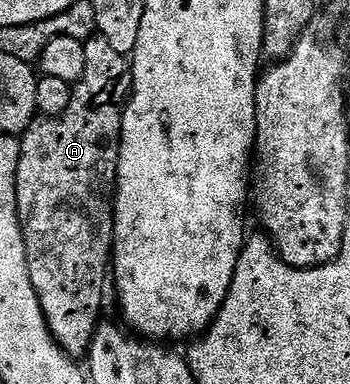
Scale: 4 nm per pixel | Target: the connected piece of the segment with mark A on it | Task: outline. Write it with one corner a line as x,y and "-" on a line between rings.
97,33
84,43
86,52
86,72
72,86
69,107
56,117
37,116
23,132
20,138
20,159
18,160
18,176
16,177
16,199
20,213
20,227
24,233
26,244
26,260
30,268
30,284
34,284
34,292
38,292
38,300
42,304
42,312
46,324
52,333
52,339
61,346
72,358
80,360
87,355
92,347
92,338
96,335
96,328
102,321
100,313
104,310
104,285
110,282
110,263
116,237
116,211
114,199
116,197
116,173
120,159
120,129
124,119
124,107
132,92
132,64
122,53
117,52
106,40
106,36

